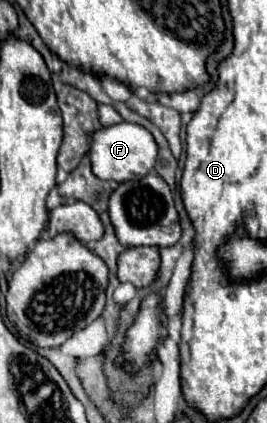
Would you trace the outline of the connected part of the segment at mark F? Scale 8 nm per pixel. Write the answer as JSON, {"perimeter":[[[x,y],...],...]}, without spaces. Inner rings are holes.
{"perimeter":[[[124,121],[110,127],[100,127],[98,131],[92,131],[88,137],[90,137],[88,155],[92,161],[92,173],[98,179],[114,179],[118,183],[130,179],[142,179],[156,165],[156,155],[158,155],[156,141],[148,129],[136,123]]]}

